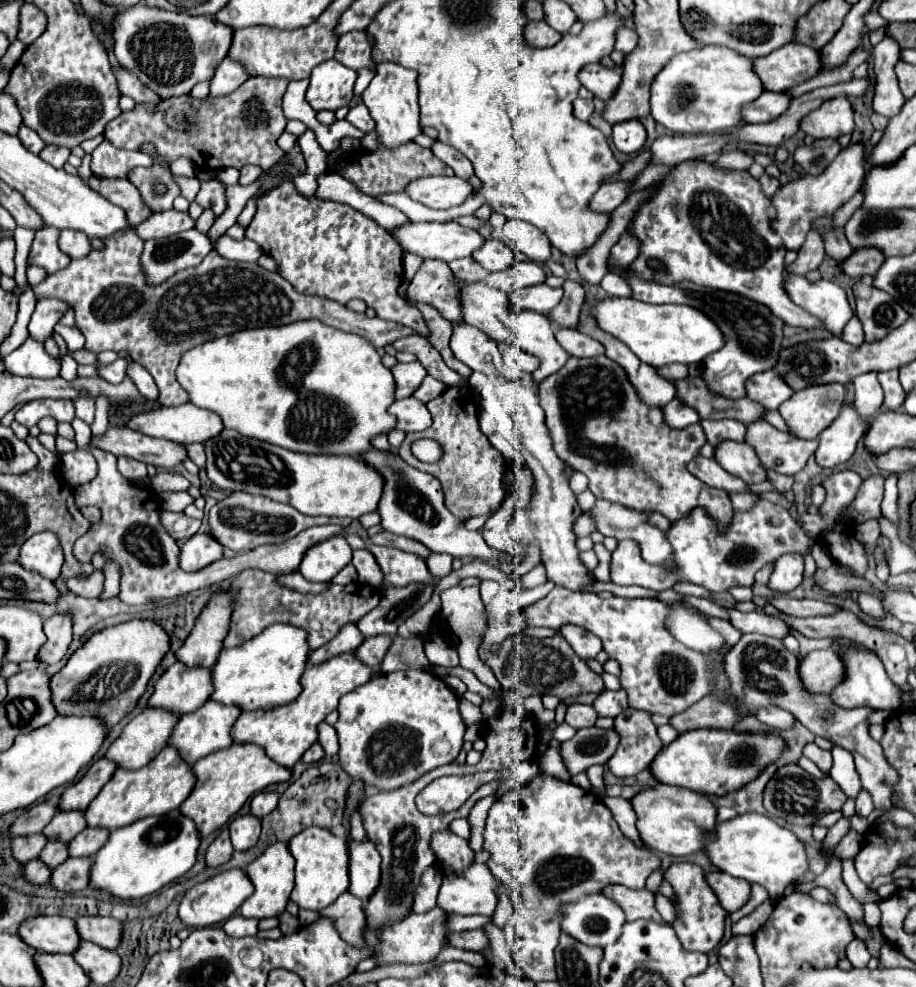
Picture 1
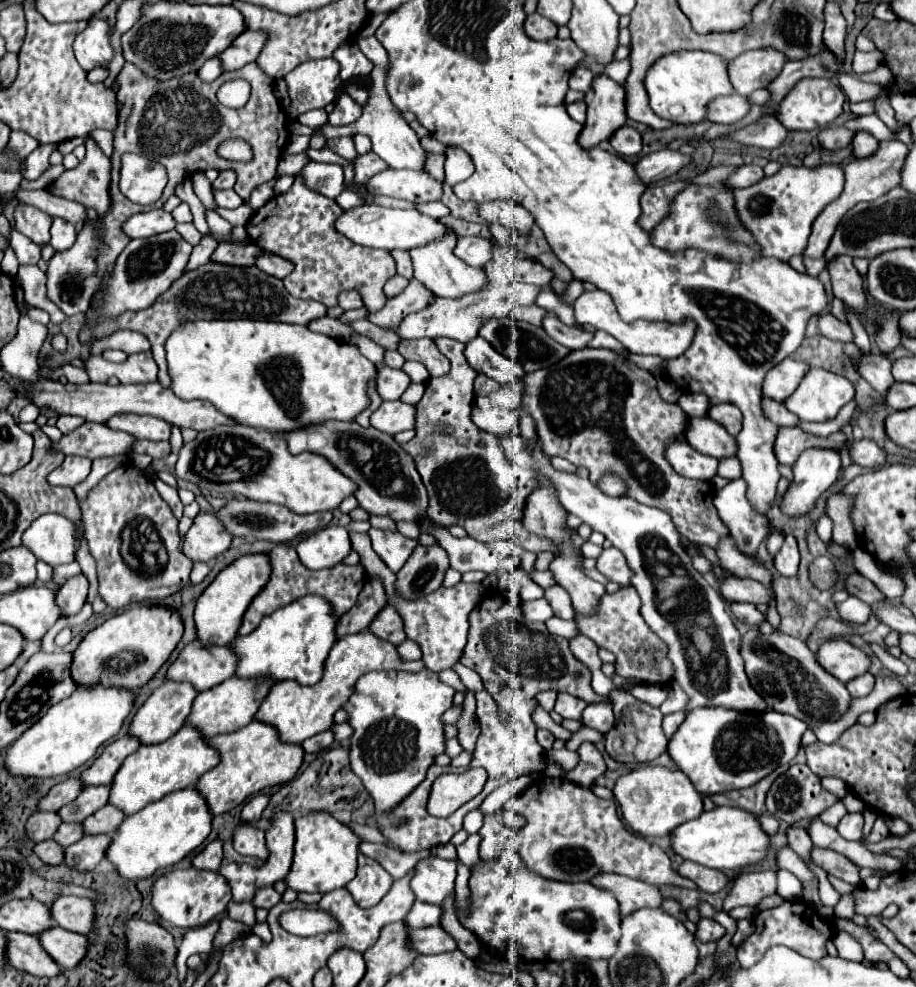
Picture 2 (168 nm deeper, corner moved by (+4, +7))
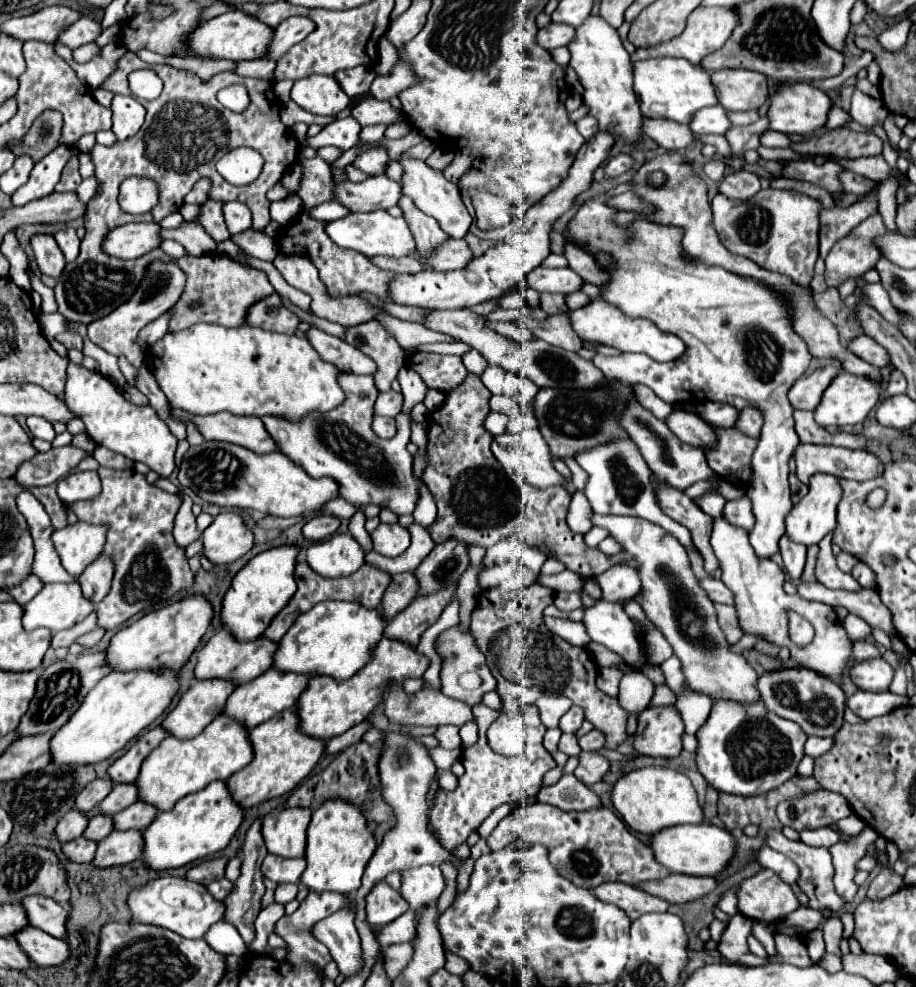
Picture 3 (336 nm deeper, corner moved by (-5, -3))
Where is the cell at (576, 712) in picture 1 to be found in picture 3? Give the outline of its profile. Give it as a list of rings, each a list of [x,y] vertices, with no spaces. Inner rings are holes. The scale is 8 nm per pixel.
[[[571,707],[571,709],[563,715],[563,719],[561,719],[561,723],[559,723],[559,729],[561,729],[563,733],[577,733],[577,729],[581,727],[581,723],[583,723],[581,707]]]

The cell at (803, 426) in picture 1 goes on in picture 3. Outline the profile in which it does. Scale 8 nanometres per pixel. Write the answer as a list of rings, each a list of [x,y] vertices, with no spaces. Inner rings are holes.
[[[843,371],[825,391],[821,405],[815,411],[815,421],[821,427],[857,425],[881,399],[881,383],[869,377],[857,377]]]

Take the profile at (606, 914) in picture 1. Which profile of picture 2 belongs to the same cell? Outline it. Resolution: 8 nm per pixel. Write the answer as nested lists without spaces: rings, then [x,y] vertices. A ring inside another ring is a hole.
[[[504,851],[496,861],[482,863],[470,877],[470,899],[472,915],[460,919],[466,929],[470,929],[486,949],[502,951],[506,945],[514,945],[522,959],[534,961],[560,961],[568,957],[592,957],[610,959],[616,953],[616,941],[622,929],[622,916],[612,893],[594,887],[592,883],[560,883],[548,881],[524,869],[524,863],[512,851]]]

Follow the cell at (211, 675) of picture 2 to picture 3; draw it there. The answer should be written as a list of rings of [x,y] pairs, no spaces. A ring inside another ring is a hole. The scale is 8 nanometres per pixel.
[[[221,629],[199,651],[199,663],[195,667],[195,675],[197,675],[197,679],[229,679],[229,681],[235,681],[237,685],[241,685],[241,683],[251,681],[257,675],[265,673],[267,669],[271,669],[273,655],[277,649],[279,649],[279,643],[275,643],[263,635],[253,641],[239,641],[227,629]]]

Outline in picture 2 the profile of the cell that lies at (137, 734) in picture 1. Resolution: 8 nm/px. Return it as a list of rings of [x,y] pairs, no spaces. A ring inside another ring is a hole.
[[[166,681],[164,685],[160,685],[158,689],[154,689],[154,693],[144,701],[144,705],[138,709],[138,713],[132,717],[132,723],[128,727],[128,735],[136,737],[140,741],[140,745],[156,745],[168,737],[172,737],[186,721],[190,709],[192,709],[192,701],[198,693],[192,689],[190,683],[174,683],[174,681]]]

